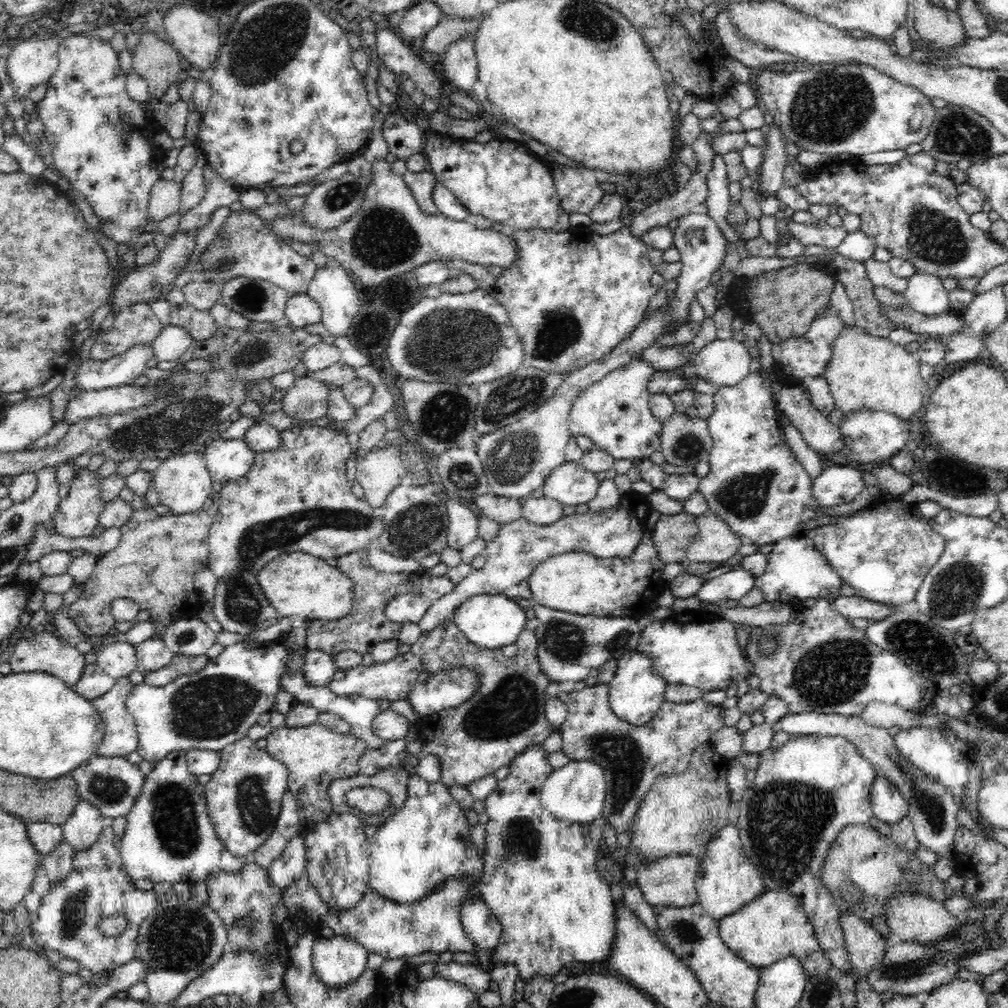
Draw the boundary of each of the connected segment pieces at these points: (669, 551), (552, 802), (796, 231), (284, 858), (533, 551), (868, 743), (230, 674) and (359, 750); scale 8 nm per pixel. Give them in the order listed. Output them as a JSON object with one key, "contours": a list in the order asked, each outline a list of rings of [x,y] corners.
{"contours":[[[[684,511],[661,515],[652,531],[657,556],[663,563],[686,562],[688,545],[698,534],[697,517]]],[[[590,760],[570,761],[545,779],[540,790],[541,805],[558,820],[590,824],[602,817],[606,792],[607,780],[600,765]]],[[[795,221],[787,223],[788,232],[791,238],[798,239],[804,246],[826,246],[836,248],[842,244],[844,237],[849,233],[843,225],[834,227],[825,221],[820,221],[815,225],[804,225]]],[[[298,834],[290,839],[284,852],[267,867],[267,874],[271,882],[283,892],[290,883],[296,882],[304,874],[305,868],[305,842]]],[[[631,490],[622,495],[618,509],[600,513],[589,509],[583,514],[562,515],[547,525],[530,522],[526,517],[501,525],[484,550],[486,561],[483,567],[473,569],[448,594],[432,602],[432,606],[418,622],[421,632],[426,634],[444,622],[453,621],[460,604],[470,597],[477,594],[502,594],[508,586],[517,586],[527,580],[541,562],[558,554],[588,553],[600,558],[627,559],[640,544],[651,511],[646,496]]],[[[808,711],[803,713],[786,713],[774,726],[791,736],[804,735],[843,735],[851,740],[856,747],[861,748],[864,759],[868,759],[876,770],[877,776],[886,777],[903,794],[909,804],[908,814],[915,828],[920,845],[932,850],[938,858],[952,860],[955,854],[954,839],[957,831],[957,814],[961,809],[952,797],[948,788],[938,785],[927,774],[916,768],[908,759],[901,757],[895,746],[895,740],[888,729],[874,727],[860,715],[844,716],[841,714],[826,714]]],[[[280,641],[266,643],[254,642],[254,644],[252,644],[252,642],[250,642],[250,644],[240,642],[240,644],[234,644],[226,647],[224,652],[222,652],[218,658],[208,661],[208,665],[205,666],[204,670],[200,670],[200,672],[196,672],[194,674],[178,675],[174,682],[170,682],[169,684],[166,684],[166,686],[150,686],[145,683],[133,686],[133,690],[127,698],[127,709],[136,723],[137,733],[139,736],[139,744],[137,748],[138,754],[147,762],[156,764],[163,761],[171,753],[175,753],[176,751],[188,751],[194,748],[221,752],[226,748],[226,746],[242,740],[241,738],[247,736],[249,728],[254,726],[254,724],[257,724],[256,720],[258,720],[258,716],[260,716],[260,714],[264,714],[264,712],[271,713],[275,710],[274,700],[276,700],[277,692],[281,688],[282,672],[286,672],[286,668],[288,668],[287,662],[289,660],[290,657],[288,657],[288,649],[286,649]]],[[[318,722],[300,728],[280,726],[265,739],[268,741],[266,752],[284,763],[289,770],[287,788],[296,797],[300,824],[304,828],[324,822],[333,813],[332,801],[328,796],[330,784],[346,777],[358,776],[358,761],[370,748],[352,733],[340,734]]]]}

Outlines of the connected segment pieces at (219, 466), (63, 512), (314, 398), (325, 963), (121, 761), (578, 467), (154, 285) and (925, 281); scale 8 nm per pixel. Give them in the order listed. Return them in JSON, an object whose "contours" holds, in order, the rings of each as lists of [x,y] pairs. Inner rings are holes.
{"contours":[[[[216,439],[203,450],[212,480],[222,484],[247,475],[255,461],[255,451],[242,439]]],[[[87,467],[74,473],[68,495],[59,502],[55,514],[56,533],[68,538],[92,537],[107,504],[100,497],[102,481],[98,472],[90,472]]],[[[298,377],[281,398],[283,412],[301,422],[327,416],[328,383],[310,377]]],[[[333,935],[316,939],[312,946],[313,972],[332,988],[344,988],[367,968],[369,952],[357,942]]],[[[97,754],[72,770],[70,775],[76,781],[79,796],[100,809],[101,816],[107,821],[118,816],[126,816],[131,812],[132,805],[142,792],[145,781],[143,771],[137,764],[128,762],[127,758],[102,758]]],[[[579,461],[564,462],[547,478],[542,492],[561,505],[576,507],[592,500],[599,484],[596,474],[588,472]]],[[[192,229],[185,233],[174,233],[166,242],[164,249],[155,257],[154,261],[146,266],[140,266],[130,270],[130,274],[124,275],[120,284],[113,290],[114,300],[111,303],[111,312],[117,314],[130,306],[130,304],[149,304],[155,299],[160,298],[160,286],[173,285],[177,275],[183,270],[186,264],[186,257],[191,255],[191,251],[196,246],[196,234],[198,230]]],[[[921,273],[910,276],[904,295],[910,308],[920,314],[934,316],[948,312],[949,292],[938,276]]]]}

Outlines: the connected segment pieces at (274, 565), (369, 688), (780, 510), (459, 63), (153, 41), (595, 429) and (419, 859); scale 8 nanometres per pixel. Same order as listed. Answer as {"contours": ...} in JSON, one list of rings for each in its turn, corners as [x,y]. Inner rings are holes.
{"contours":[[[[289,552],[279,554],[274,561],[267,562],[258,574],[260,588],[264,591],[271,606],[276,609],[279,619],[300,616],[305,620],[318,619],[324,622],[339,620],[348,616],[355,597],[353,580],[343,571],[338,570],[333,562],[316,558],[305,552]]],[[[408,652],[394,656],[390,662],[373,663],[366,668],[360,663],[356,668],[348,670],[339,670],[330,682],[327,688],[332,693],[340,696],[358,695],[371,698],[387,698],[390,701],[407,700],[408,695],[418,684],[418,675],[424,668],[418,656]]],[[[759,371],[755,373],[750,373],[746,378],[741,379],[740,382],[736,383],[734,386],[723,386],[720,387],[714,397],[714,410],[712,416],[706,420],[708,425],[708,430],[712,438],[713,446],[712,450],[708,454],[708,462],[710,464],[710,470],[708,474],[702,478],[699,478],[697,492],[700,492],[701,496],[704,496],[704,500],[708,505],[708,510],[713,516],[720,517],[720,520],[724,521],[724,524],[728,525],[728,528],[732,529],[732,532],[736,533],[736,536],[748,536],[752,543],[760,546],[764,544],[773,544],[774,541],[780,540],[782,538],[788,538],[792,535],[802,535],[804,533],[804,524],[812,518],[820,518],[823,506],[815,504],[813,502],[812,496],[809,496],[809,487],[813,482],[813,478],[810,477],[808,471],[803,467],[798,459],[798,455],[791,450],[790,444],[787,442],[784,431],[782,429],[781,419],[779,412],[774,406],[774,389],[772,386],[778,384],[776,374],[774,375],[774,382],[770,381],[766,375],[762,375]]],[[[474,38],[458,40],[444,52],[441,69],[443,78],[450,87],[455,87],[470,95],[478,74]]],[[[152,32],[140,34],[139,42],[133,50],[132,69],[148,85],[149,98],[157,100],[166,94],[182,70],[178,50]]],[[[633,358],[628,364],[609,371],[604,378],[598,379],[589,386],[577,392],[576,398],[569,406],[567,432],[569,437],[588,436],[596,448],[604,450],[613,460],[629,458],[632,460],[648,459],[652,452],[661,450],[661,432],[663,424],[660,423],[650,410],[647,384],[649,378],[655,373],[654,368],[644,359]]],[[[416,773],[410,776],[410,780],[407,784],[407,797],[403,807],[390,818],[387,818],[383,823],[381,823],[375,835],[371,839],[371,850],[369,851],[369,887],[370,889],[376,893],[380,894],[381,897],[386,897],[388,900],[394,902],[395,904],[400,905],[408,905],[415,904],[416,901],[422,901],[424,898],[428,898],[431,895],[434,895],[436,890],[440,889],[444,885],[446,885],[448,880],[461,880],[468,881],[471,886],[476,886],[478,878],[483,873],[483,858],[478,855],[478,852],[474,848],[474,844],[470,841],[470,824],[466,819],[466,815],[464,810],[460,807],[460,804],[454,800],[452,795],[450,795],[448,788],[446,785],[442,784],[442,781],[431,783],[428,782]]]]}

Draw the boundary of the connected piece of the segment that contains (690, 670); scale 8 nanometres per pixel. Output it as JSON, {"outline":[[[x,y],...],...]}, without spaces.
{"outline":[[[728,620],[710,622],[650,622],[641,630],[637,652],[648,656],[656,673],[670,685],[700,688],[702,692],[728,690],[730,684],[746,681],[756,666],[742,654],[738,646],[735,624]]]}

